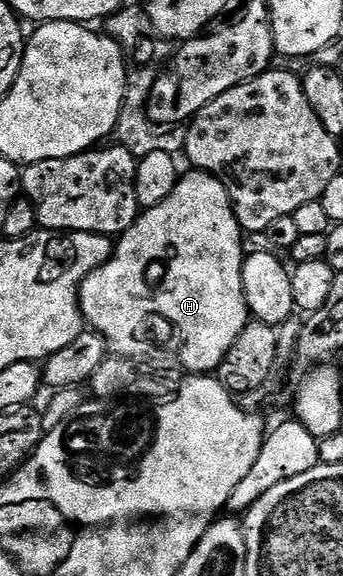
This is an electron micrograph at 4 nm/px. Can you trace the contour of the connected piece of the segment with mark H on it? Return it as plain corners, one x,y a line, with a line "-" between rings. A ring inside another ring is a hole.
192,169
191,174
184,173
180,177
177,188
173,188
173,192
169,192
169,196
165,196
165,200
161,204
157,204
153,208
143,210
139,217
135,219
133,225
127,229
124,234
118,235
117,241
114,243
111,258
105,263
98,266
87,279
83,281
79,289
79,308
83,313
84,323
94,333
102,334
108,343
123,342
127,338
127,334
143,334
147,329
163,330
166,326
172,326
175,329
175,342
179,347
174,347
174,362
170,365
172,372
179,378
176,381
176,388
173,397
177,400
183,398
183,390
186,386
192,386
194,382
198,384
207,384
210,377
207,374
218,371
219,366
225,360
225,356
229,352
229,348
233,348
233,344
237,344
237,336
241,336
243,329
247,327
249,321
249,311
247,309
247,301
245,300
245,292
243,291
243,259
245,257
245,249
243,250
243,242
241,231
239,229
239,221
235,215
235,209
231,207
231,197
227,195
227,189
221,184
221,180
217,180
212,174
207,174
204,170
-
151,266
160,266
163,269
163,279
160,280
159,286
154,286
147,279
147,273
150,272

